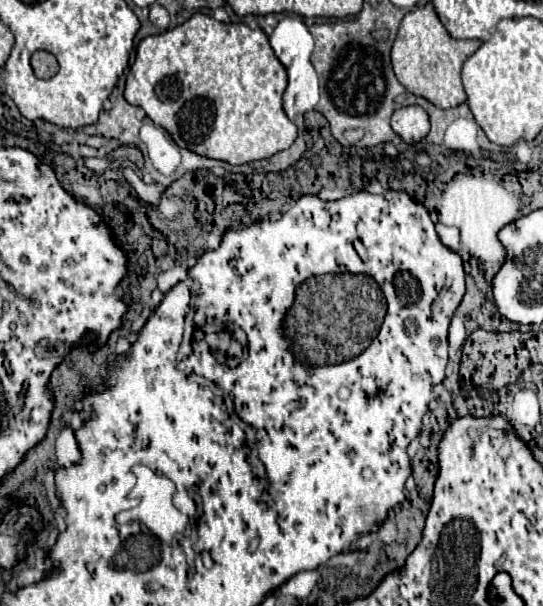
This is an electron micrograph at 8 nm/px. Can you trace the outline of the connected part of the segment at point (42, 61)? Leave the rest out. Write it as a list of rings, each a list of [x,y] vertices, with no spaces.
[[[36,52],[32,56],[32,68],[38,78],[52,78],[58,72],[58,62],[50,52]]]

